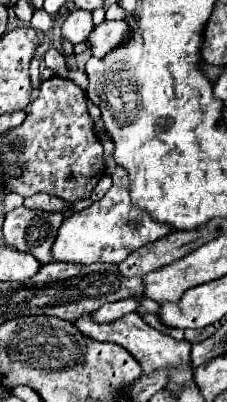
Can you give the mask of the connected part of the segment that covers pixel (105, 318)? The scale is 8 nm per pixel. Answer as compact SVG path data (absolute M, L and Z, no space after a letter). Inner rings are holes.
M122 300L122 302L110 302L110 304L102 304L98 310L94 310L90 316L94 322L98 324L108 324L114 322L118 318L122 318L124 314L130 314L138 308L136 300Z

